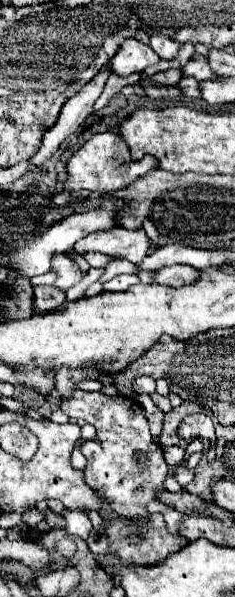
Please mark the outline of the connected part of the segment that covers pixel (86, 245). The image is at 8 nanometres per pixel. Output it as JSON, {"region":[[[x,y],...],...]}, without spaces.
{"region":[[[110,227],[106,231],[96,231],[84,237],[74,245],[74,251],[80,255],[88,251],[100,251],[116,259],[128,259],[132,263],[140,263],[148,253],[148,247],[150,247],[150,239],[142,227],[134,231],[122,227]]]}

